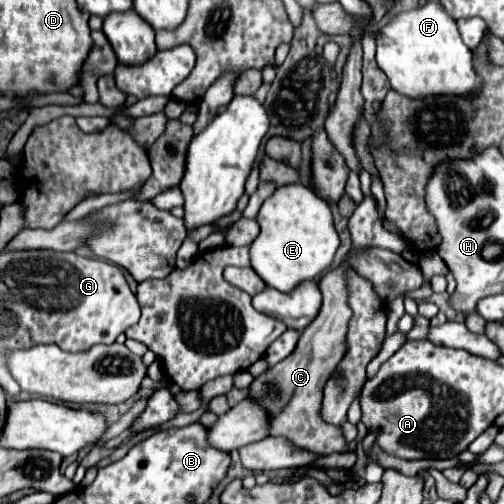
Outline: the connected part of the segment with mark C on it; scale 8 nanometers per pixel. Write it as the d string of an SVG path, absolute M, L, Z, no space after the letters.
M343 262L337 270L327 272L319 280L319 290L323 294L321 312L301 332L295 350L285 360L267 368L261 376L257 376L247 392L247 398L259 402L267 414L269 436L285 436L295 446L323 456L349 450L341 428L327 424L321 416L323 386L345 354L345 334L347 334L347 322L351 318L351 308L347 304L347 288L343 282L345 268L347 262Z

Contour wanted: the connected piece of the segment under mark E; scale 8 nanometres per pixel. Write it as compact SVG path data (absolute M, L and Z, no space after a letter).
M297 182L297 184L291 184L291 186L277 188L263 202L263 206L257 214L257 222L261 226L261 232L251 244L251 268L259 274L259 278L263 278L263 282L267 286L287 294L293 288L297 288L301 282L315 280L317 276L321 276L323 272L329 270L329 266L333 262L333 256L339 248L339 234L333 226L333 214L331 214L329 204L325 200L321 200L315 192L311 192L307 186Z

